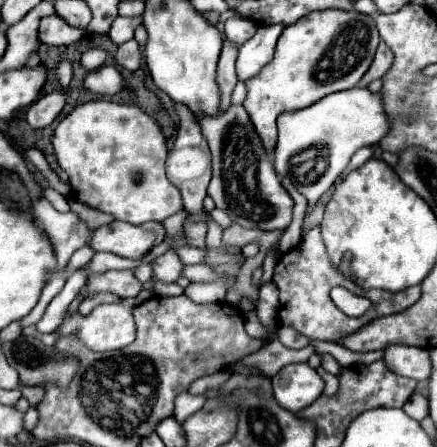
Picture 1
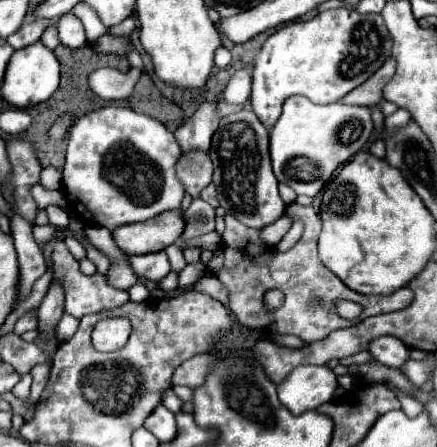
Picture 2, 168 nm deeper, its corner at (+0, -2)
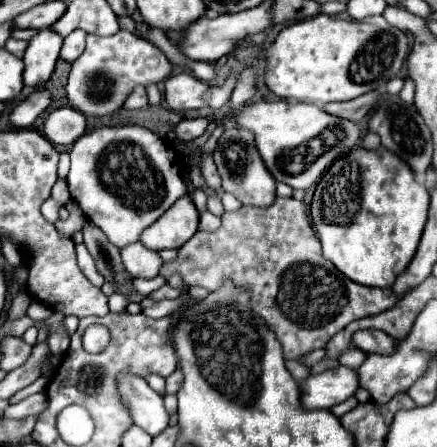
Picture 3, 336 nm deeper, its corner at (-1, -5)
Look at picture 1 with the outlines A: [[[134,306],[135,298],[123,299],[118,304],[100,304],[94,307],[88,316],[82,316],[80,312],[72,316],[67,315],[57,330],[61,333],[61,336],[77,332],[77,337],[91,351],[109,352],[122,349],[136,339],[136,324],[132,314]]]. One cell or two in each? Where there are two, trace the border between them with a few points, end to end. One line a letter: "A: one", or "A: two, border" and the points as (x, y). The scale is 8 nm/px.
A: one

